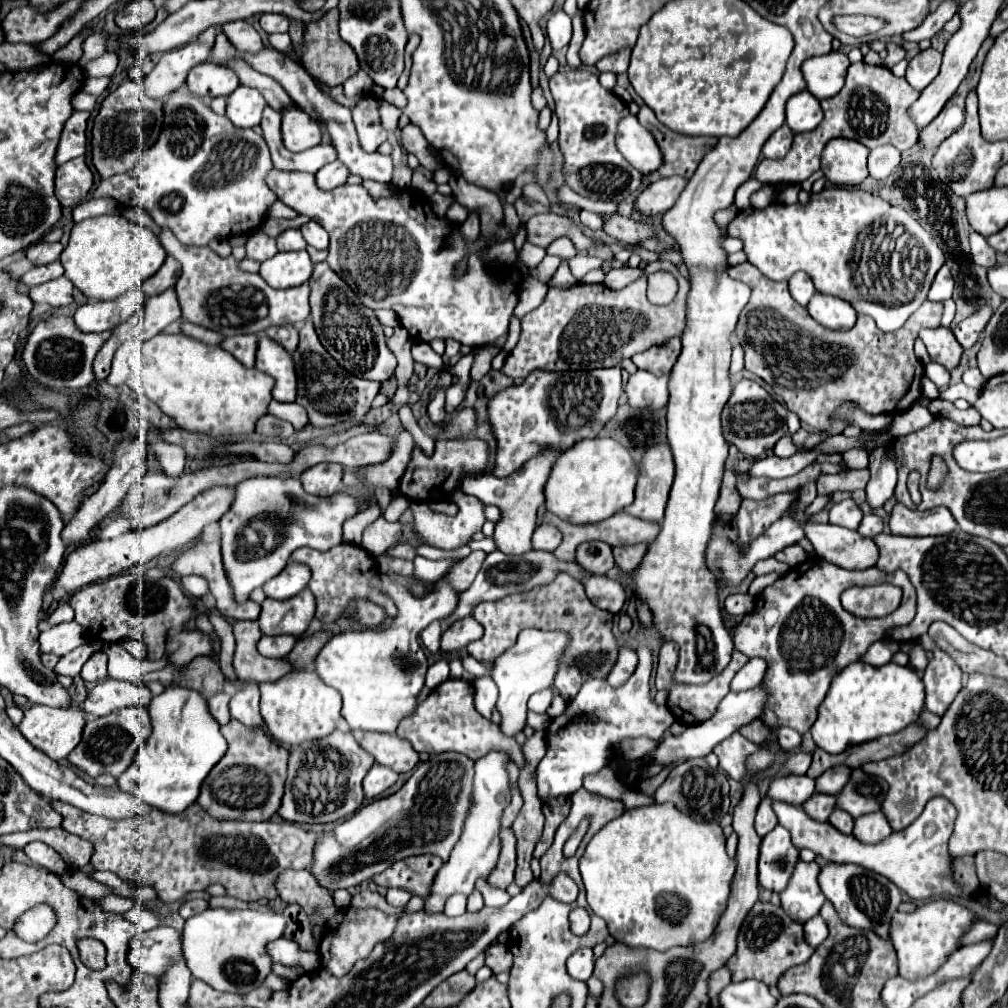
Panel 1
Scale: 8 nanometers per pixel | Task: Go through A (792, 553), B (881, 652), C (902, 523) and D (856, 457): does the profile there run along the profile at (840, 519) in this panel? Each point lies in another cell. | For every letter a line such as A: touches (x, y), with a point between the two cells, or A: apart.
A: apart
B: apart
C: apart
D: apart

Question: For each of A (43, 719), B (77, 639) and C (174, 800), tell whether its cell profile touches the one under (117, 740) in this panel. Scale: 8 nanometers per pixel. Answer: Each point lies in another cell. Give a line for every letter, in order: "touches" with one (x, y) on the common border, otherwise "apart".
A: touches (77, 743)
B: apart
C: touches (140, 746)

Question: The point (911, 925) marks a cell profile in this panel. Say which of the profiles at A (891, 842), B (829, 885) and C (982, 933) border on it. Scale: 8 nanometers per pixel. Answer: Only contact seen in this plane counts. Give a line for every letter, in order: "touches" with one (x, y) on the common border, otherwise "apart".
A: touches (944, 899)
B: touches (889, 924)
C: touches (963, 933)

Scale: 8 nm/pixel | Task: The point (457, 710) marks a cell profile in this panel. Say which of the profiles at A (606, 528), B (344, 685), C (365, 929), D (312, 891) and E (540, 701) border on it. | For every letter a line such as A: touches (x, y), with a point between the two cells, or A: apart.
A: apart
B: touches (406, 717)
C: apart
D: apart
E: apart

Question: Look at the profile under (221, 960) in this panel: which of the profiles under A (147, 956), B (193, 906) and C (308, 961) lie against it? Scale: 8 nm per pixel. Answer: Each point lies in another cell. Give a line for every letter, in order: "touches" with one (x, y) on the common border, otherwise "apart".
A: touches (181, 946)
B: touches (197, 913)
C: touches (267, 948)

